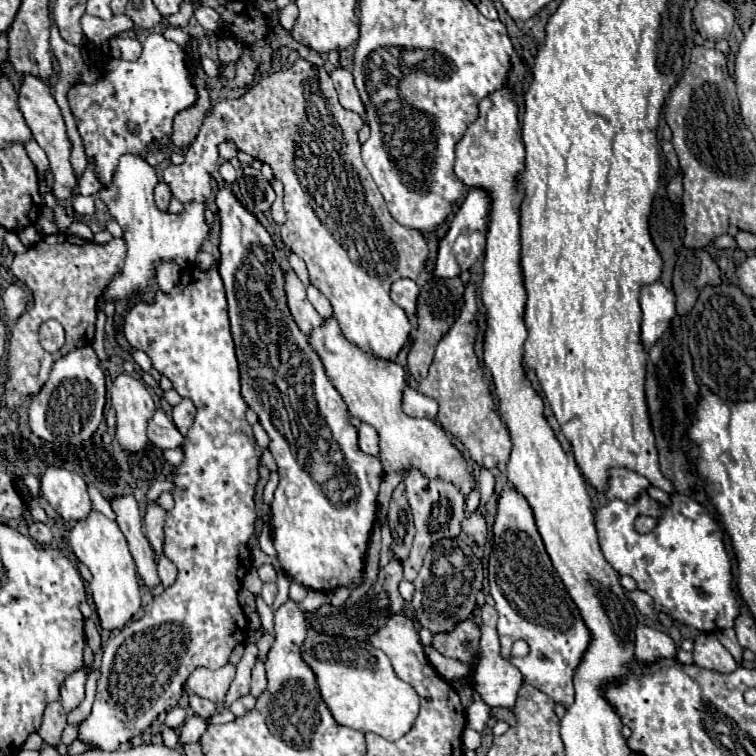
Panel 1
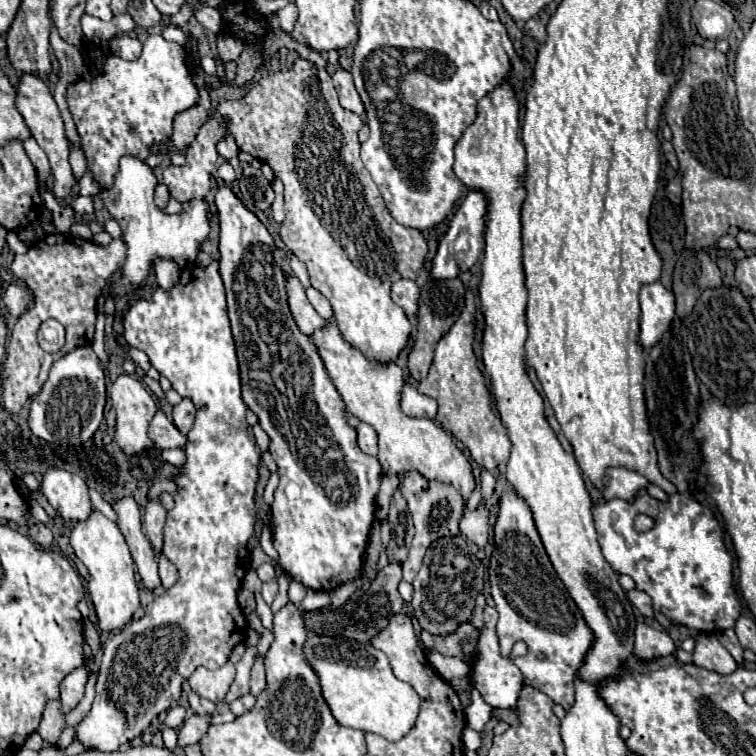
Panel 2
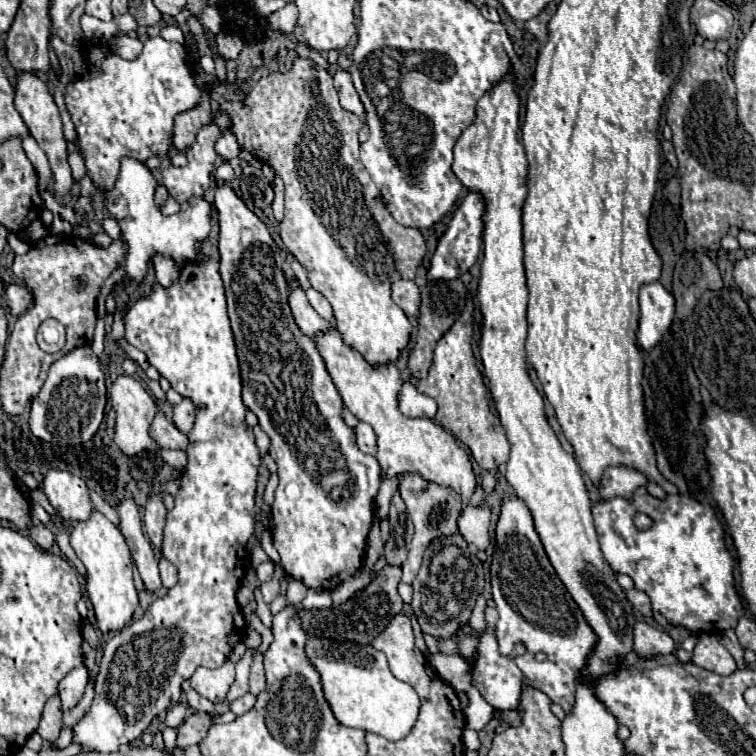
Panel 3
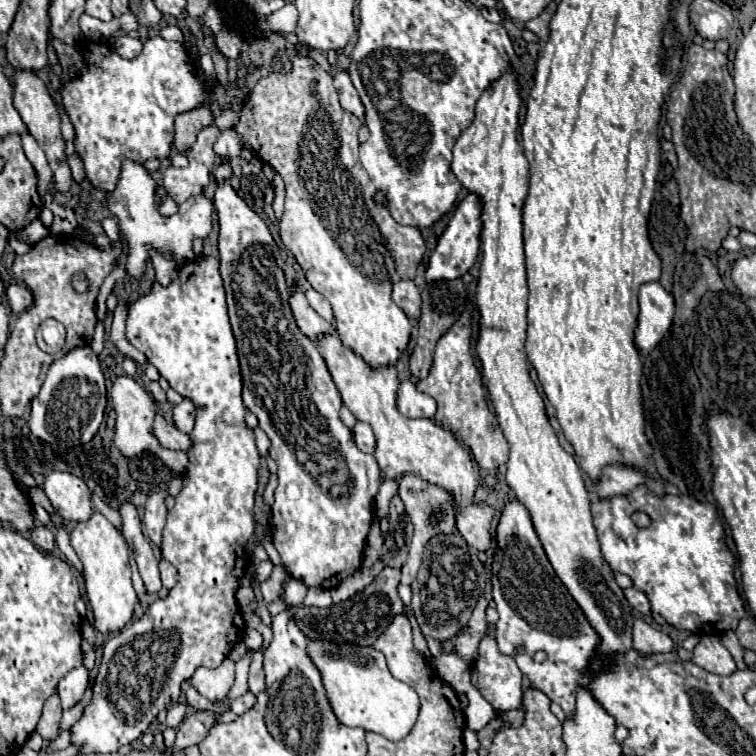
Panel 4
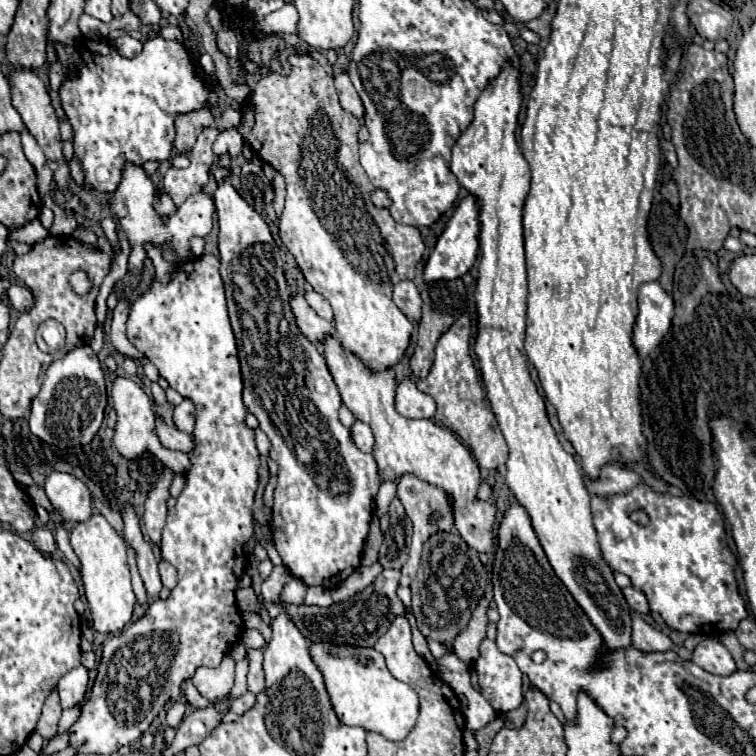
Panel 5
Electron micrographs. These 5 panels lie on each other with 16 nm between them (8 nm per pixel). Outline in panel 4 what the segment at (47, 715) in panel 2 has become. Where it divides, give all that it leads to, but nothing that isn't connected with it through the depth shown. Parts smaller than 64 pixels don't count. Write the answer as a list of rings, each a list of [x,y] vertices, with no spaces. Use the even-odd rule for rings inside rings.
[[[54,694],[52,698],[46,700],[44,704],[44,712],[42,712],[42,718],[38,722],[38,730],[40,730],[40,736],[44,740],[54,740],[60,732],[60,718],[62,718],[62,706],[60,706],[60,698]]]

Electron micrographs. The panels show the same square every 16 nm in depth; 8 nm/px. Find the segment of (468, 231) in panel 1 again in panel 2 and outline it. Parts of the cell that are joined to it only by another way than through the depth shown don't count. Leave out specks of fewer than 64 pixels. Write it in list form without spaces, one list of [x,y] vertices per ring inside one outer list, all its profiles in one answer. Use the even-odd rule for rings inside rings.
[[[470,190],[464,198],[462,206],[454,214],[448,232],[438,244],[438,252],[434,256],[432,278],[456,278],[462,272],[470,270],[470,266],[478,260],[484,250],[484,232],[486,232],[486,212],[488,212],[488,198],[480,190]]]

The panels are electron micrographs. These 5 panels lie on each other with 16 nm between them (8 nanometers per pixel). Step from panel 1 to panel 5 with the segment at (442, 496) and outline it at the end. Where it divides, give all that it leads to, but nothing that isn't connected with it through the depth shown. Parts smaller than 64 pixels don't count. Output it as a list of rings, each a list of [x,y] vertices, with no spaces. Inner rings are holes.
[[[402,476],[398,480],[398,498],[402,500],[408,518],[414,524],[414,536],[412,536],[412,546],[410,546],[410,554],[408,560],[402,568],[402,578],[400,584],[402,586],[410,586],[412,580],[416,578],[416,570],[420,566],[420,554],[422,554],[422,546],[424,542],[438,534],[438,532],[452,532],[452,500],[448,500],[446,492],[440,492],[440,488],[432,486],[432,484],[424,484],[424,480],[416,478],[416,476]]]

